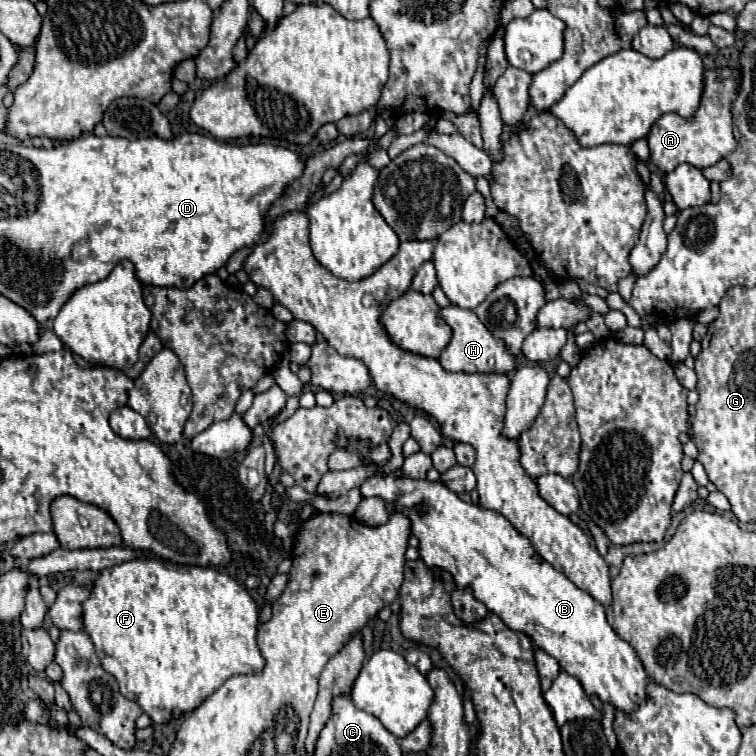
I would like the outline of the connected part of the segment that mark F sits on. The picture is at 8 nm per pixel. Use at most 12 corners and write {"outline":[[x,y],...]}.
{"outline":[[104,569],[84,631],[152,723],[262,673],[228,573]]}

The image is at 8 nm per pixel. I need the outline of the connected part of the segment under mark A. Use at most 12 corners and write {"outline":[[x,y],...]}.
{"outline":[[740,71],[704,73],[698,113],[662,115],[650,161],[710,167],[736,149],[732,99]]}

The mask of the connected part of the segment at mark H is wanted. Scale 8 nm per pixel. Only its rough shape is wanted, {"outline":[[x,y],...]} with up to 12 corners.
{"outline":[[442,307],[446,371],[510,373],[514,357],[470,309]]}

